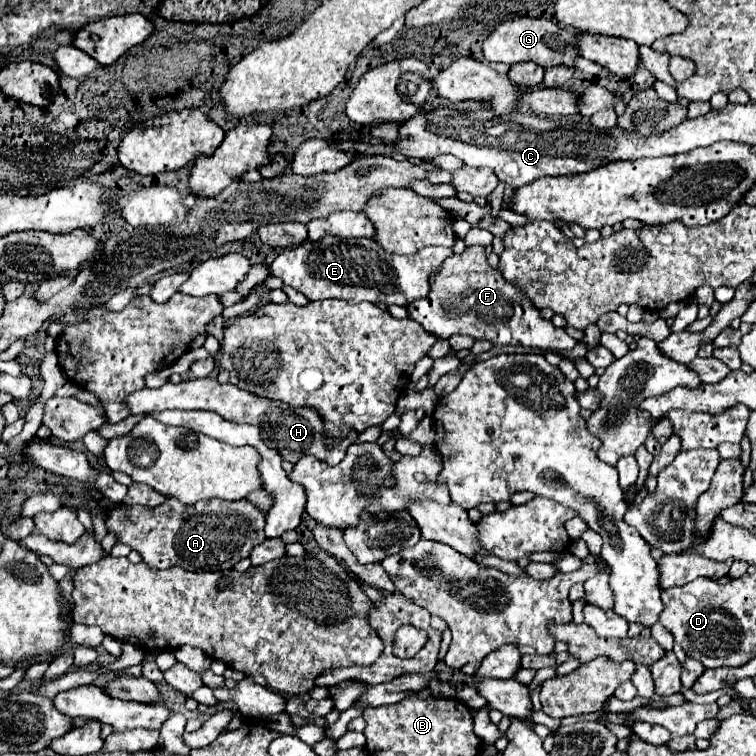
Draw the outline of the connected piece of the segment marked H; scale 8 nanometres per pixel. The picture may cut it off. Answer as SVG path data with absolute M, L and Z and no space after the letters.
M194 379L194 381L182 381L178 385L166 383L158 389L142 389L128 397L128 405L132 413L150 413L150 411L164 411L164 409L204 409L204 411L216 411L224 419L236 421L236 423L252 423L258 425L262 431L262 439L268 447L276 449L282 459L290 463L298 463L304 455L314 455L320 461L326 461L328 465L336 465L344 459L348 445L356 441L356 433L348 433L344 441L336 445L324 445L324 419L316 409L308 407L290 407L282 401L268 401L268 397L256 397L254 393L244 393L244 389L236 389L232 383L218 383L214 379Z

